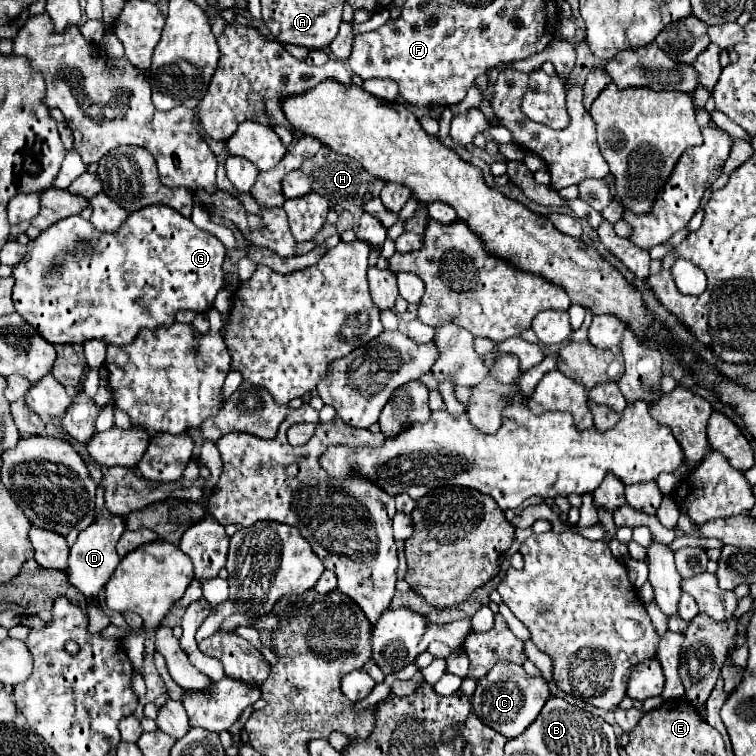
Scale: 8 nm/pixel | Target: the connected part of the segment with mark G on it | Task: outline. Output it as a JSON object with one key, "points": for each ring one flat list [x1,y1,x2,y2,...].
{"points":[[146,206,146,210,136,210,134,214,128,214,126,222,120,226,118,232,100,232,88,220,84,220,80,216,70,216,70,218,64,218,64,220,52,224,34,242,28,244,26,258,12,270,12,276,16,278,12,300,14,300,16,312,30,326,34,326,38,330,38,334,42,338,46,338,50,344,76,344,76,342,82,344,82,342,94,340,94,338,98,338,106,344,130,344,144,328,156,330,156,328,168,328,170,324,174,324,178,310,194,310,194,312,210,310,214,306,214,298,216,298,218,290,224,288,224,278,222,278,224,258,226,258,226,248,216,236,196,228,190,218,182,218,182,214,178,214,176,210,170,210,170,206]]}

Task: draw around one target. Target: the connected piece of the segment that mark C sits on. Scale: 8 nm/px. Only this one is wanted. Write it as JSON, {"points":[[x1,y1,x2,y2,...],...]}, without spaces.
{"points":[[498,662,498,666,490,670,490,674,478,680,476,692,472,694,470,702,472,702,472,712,486,726,500,732,506,738,516,738,536,720,548,698,550,698,550,688,544,678,528,676,524,668,518,664]]}

